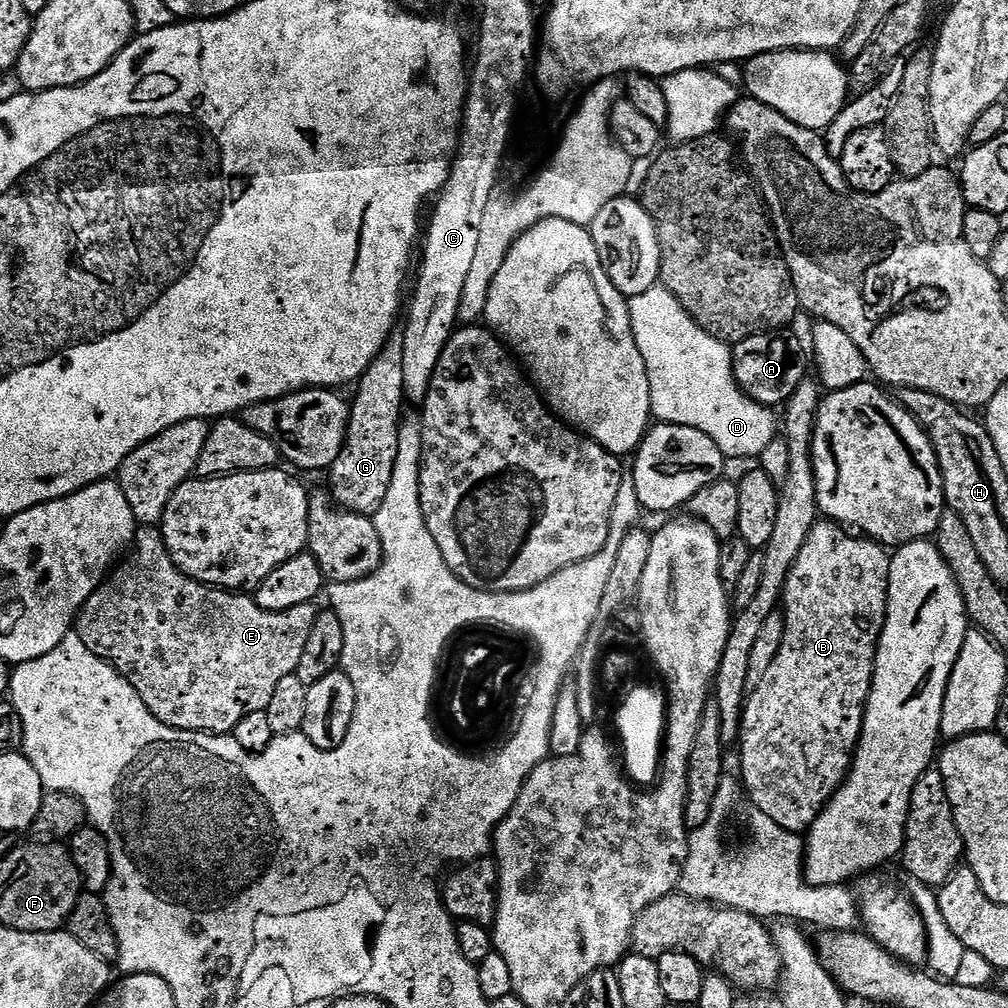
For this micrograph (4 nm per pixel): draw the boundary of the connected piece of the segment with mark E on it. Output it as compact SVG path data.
M140 526L137 527L134 547L131 549L130 555L109 575L96 593L84 603L84 609L80 611L80 615L74 621L74 632L75 635L82 638L82 642L86 642L86 646L95 656L109 661L112 667L126 678L126 682L130 682L130 686L134 686L134 690L138 690L138 698L142 698L142 702L146 702L150 714L154 714L154 718L158 718L158 722L183 732L228 734L236 729L238 722L242 722L242 718L246 718L246 714L265 711L270 697L274 695L274 686L278 686L278 682L282 682L282 678L295 673L298 661L302 658L302 650L310 638L310 630L314 630L318 611L317 605L311 603L294 606L294 610L286 610L285 612L263 612L251 595L240 595L244 594L213 588L206 584L200 584L197 580L191 580L181 568L176 567L171 554L168 553L168 547L164 544L163 535L155 527Z

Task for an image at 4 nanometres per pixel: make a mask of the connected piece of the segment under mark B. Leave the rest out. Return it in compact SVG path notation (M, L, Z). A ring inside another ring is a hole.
M824 518L810 530L810 538L806 542L806 546L802 546L802 552L798 554L798 558L784 582L784 593L782 595L784 640L780 644L778 658L774 658L770 670L766 670L766 674L762 674L759 682L747 693L743 706L744 717L740 719L740 739L738 741L743 791L746 793L747 799L748 796L752 799L753 805L751 807L757 812L766 814L766 818L770 818L773 822L778 822L778 826L782 826L782 830L797 834L807 833L832 793L840 787L851 765L856 743L860 741L860 731L864 725L864 711L868 705L868 695L872 689L872 675L876 665L876 643L880 640L880 635L884 629L884 619L888 613L889 570L889 553L875 540L861 538L849 531L847 527Z

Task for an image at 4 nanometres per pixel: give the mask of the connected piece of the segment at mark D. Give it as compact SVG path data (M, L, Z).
M657 286L646 290L646 294L631 297L628 300L628 313L634 342L646 362L650 378L652 414L657 421L690 426L706 434L728 458L732 456L758 458L762 450L772 440L777 439L778 420L777 417L776 420L772 417L773 409L745 396L732 377L732 348L702 331L692 321L688 311L670 294L670 290Z

